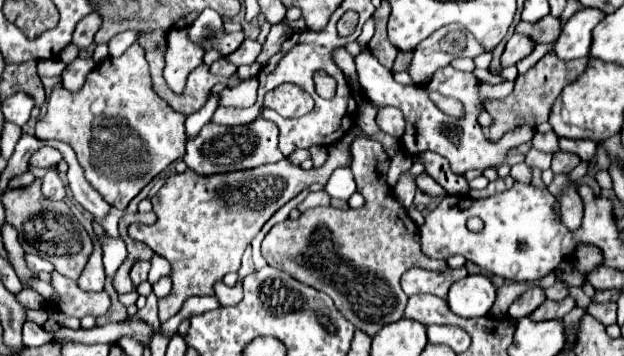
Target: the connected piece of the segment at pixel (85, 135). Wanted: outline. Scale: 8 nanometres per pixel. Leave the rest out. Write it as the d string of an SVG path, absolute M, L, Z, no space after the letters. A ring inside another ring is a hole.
M136 43L120 57L100 61L88 73L82 89L52 89L48 111L36 123L36 137L68 143L76 151L88 183L109 205L124 210L162 169L184 157L184 121L186 115L174 111L154 93L144 49ZM144 159L148 171L142 171Z

